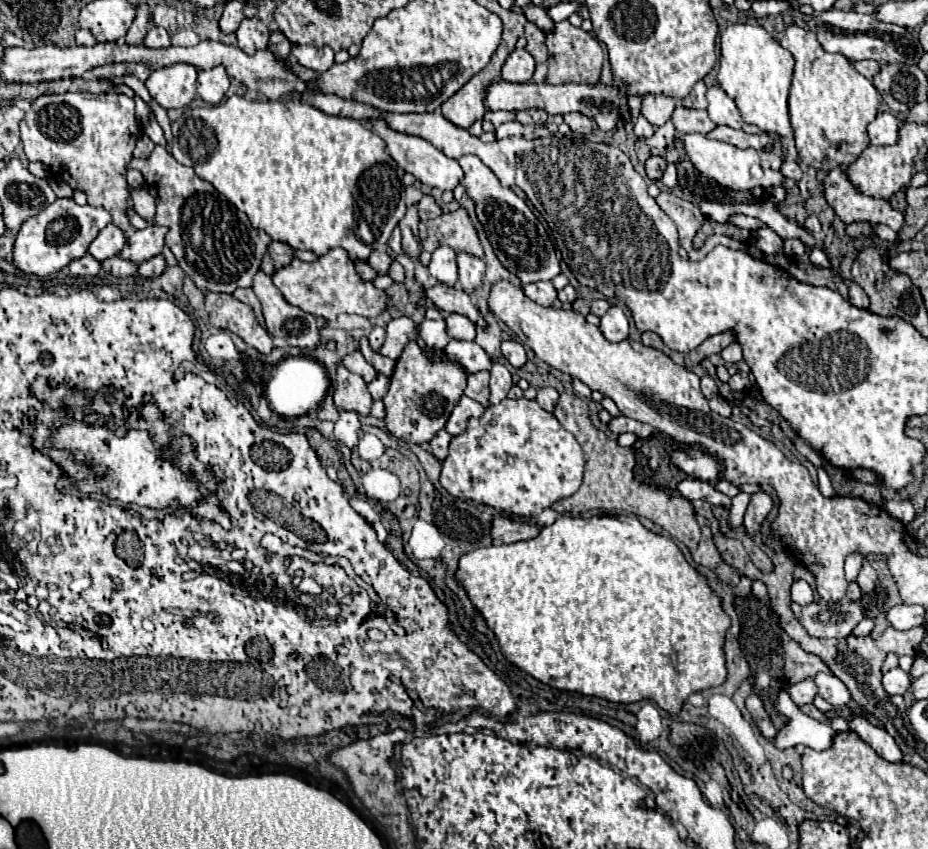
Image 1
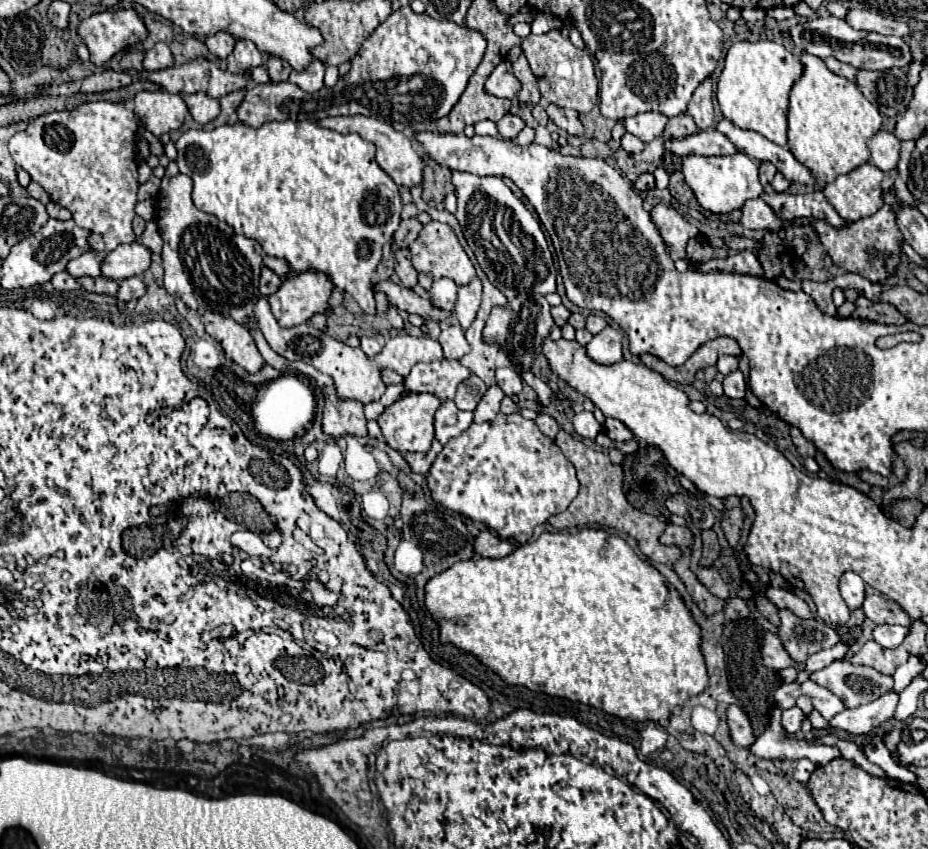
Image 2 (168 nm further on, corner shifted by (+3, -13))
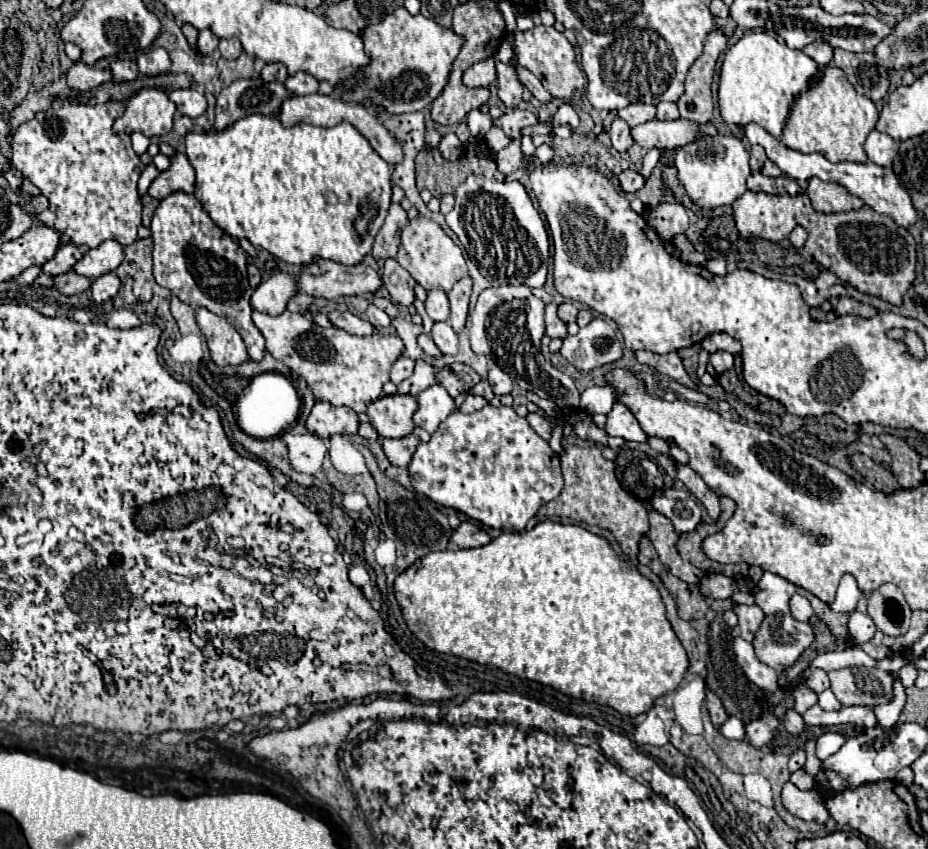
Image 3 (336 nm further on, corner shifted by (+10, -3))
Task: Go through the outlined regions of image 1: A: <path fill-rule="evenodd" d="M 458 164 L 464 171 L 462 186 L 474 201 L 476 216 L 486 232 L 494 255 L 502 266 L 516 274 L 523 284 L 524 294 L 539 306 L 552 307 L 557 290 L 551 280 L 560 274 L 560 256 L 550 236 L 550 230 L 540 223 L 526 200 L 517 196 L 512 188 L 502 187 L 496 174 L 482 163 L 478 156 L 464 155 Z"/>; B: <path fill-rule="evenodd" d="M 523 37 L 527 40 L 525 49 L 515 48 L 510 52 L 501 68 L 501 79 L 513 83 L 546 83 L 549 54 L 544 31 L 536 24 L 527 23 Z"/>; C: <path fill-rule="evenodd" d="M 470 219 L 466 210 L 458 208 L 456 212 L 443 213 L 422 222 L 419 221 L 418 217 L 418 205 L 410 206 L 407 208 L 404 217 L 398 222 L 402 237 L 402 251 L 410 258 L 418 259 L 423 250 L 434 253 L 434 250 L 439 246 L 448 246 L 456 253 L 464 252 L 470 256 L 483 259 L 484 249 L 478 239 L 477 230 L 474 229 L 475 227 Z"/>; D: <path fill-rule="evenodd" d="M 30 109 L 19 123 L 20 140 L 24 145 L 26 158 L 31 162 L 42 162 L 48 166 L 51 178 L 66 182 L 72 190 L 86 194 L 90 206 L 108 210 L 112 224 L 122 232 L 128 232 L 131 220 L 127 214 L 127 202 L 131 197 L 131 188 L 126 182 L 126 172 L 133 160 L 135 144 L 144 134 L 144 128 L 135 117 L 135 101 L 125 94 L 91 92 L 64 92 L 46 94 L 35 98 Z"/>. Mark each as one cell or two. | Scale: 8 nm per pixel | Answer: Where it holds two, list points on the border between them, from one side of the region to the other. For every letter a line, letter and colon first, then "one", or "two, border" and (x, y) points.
A: two, border (550, 281), (540, 279), (523, 285)
B: two, border (525, 49), (534, 60), (531, 80)
C: two, border (419, 221), (418, 238), (423, 249)
D: one

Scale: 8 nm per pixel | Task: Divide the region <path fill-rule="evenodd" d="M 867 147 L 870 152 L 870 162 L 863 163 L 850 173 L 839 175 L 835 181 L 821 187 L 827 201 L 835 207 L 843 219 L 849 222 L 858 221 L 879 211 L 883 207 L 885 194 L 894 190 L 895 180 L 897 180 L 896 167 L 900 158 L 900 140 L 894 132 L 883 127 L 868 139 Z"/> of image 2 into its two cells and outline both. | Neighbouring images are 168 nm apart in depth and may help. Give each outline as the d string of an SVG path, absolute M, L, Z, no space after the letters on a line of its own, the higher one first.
M884 127L868 139L870 163L881 171L896 169L900 158L900 140Z
M863 163L850 173L839 175L824 187L821 187L827 201L835 207L837 213L849 222L858 221L862 217L874 215L884 204L884 196L887 192L894 190L895 180L897 180L898 169L891 171L881 171L872 163Z

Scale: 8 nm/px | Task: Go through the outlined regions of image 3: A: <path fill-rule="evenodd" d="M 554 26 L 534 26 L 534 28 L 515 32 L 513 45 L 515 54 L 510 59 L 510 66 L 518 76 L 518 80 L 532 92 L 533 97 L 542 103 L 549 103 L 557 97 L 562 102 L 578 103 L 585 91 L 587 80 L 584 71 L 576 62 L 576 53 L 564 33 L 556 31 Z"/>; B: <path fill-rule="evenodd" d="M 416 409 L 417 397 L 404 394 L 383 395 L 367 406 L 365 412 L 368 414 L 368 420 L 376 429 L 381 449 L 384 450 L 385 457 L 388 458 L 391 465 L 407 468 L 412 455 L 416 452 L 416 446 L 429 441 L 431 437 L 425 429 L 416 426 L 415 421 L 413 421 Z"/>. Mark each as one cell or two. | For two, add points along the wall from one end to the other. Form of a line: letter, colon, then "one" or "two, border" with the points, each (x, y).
A: two, border (515, 54), (517, 62), (525, 66), (537, 78), (552, 98)
B: two, border (417, 426), (404, 436), (398, 438), (383, 437), (380, 439)

